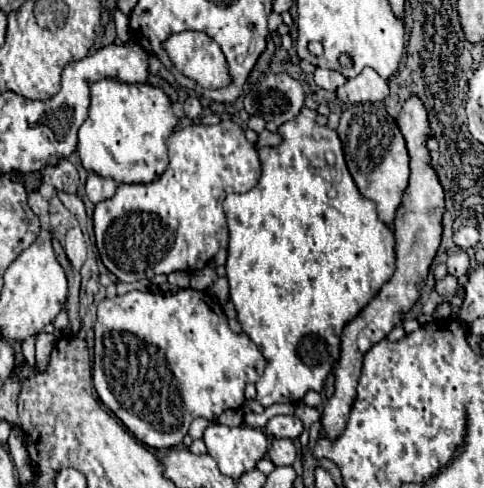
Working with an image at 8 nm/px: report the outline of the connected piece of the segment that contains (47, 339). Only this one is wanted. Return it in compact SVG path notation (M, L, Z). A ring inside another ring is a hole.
M41 333L39 339L37 339L37 367L39 371L47 371L49 367L49 359L51 359L51 349L55 345L55 335L51 333Z

